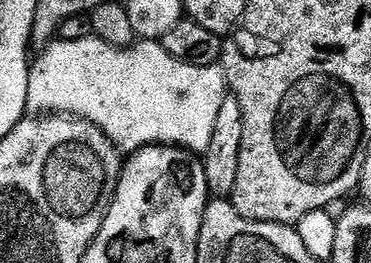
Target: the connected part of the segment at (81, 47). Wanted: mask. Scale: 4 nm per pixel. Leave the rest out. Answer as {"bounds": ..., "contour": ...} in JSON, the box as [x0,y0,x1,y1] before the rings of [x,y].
{"bounds":[29,35,229,155],"contour":[[[92,35],[85,39],[77,39],[76,41],[61,41],[58,39],[52,40],[51,45],[43,54],[34,58],[31,74],[29,75],[29,102],[32,106],[35,105],[40,114],[43,115],[70,115],[79,117],[82,121],[93,123],[101,132],[111,140],[116,149],[124,154],[130,155],[136,153],[138,149],[144,149],[147,145],[177,145],[180,147],[186,146],[187,136],[191,133],[190,148],[196,154],[206,154],[209,147],[209,139],[213,139],[213,127],[217,124],[217,115],[221,112],[221,103],[229,95],[227,88],[227,75],[223,72],[219,65],[206,65],[205,67],[197,67],[190,65],[184,61],[179,61],[173,55],[169,55],[163,50],[162,44],[154,41],[140,40],[138,43],[132,43],[127,48],[119,48],[102,40],[99,35]]]}

